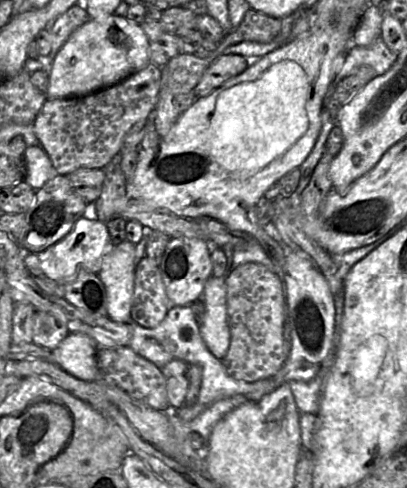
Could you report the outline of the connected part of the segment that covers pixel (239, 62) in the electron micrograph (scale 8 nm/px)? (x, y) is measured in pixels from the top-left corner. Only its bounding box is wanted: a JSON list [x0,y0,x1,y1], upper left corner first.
[193,55,248,98]

